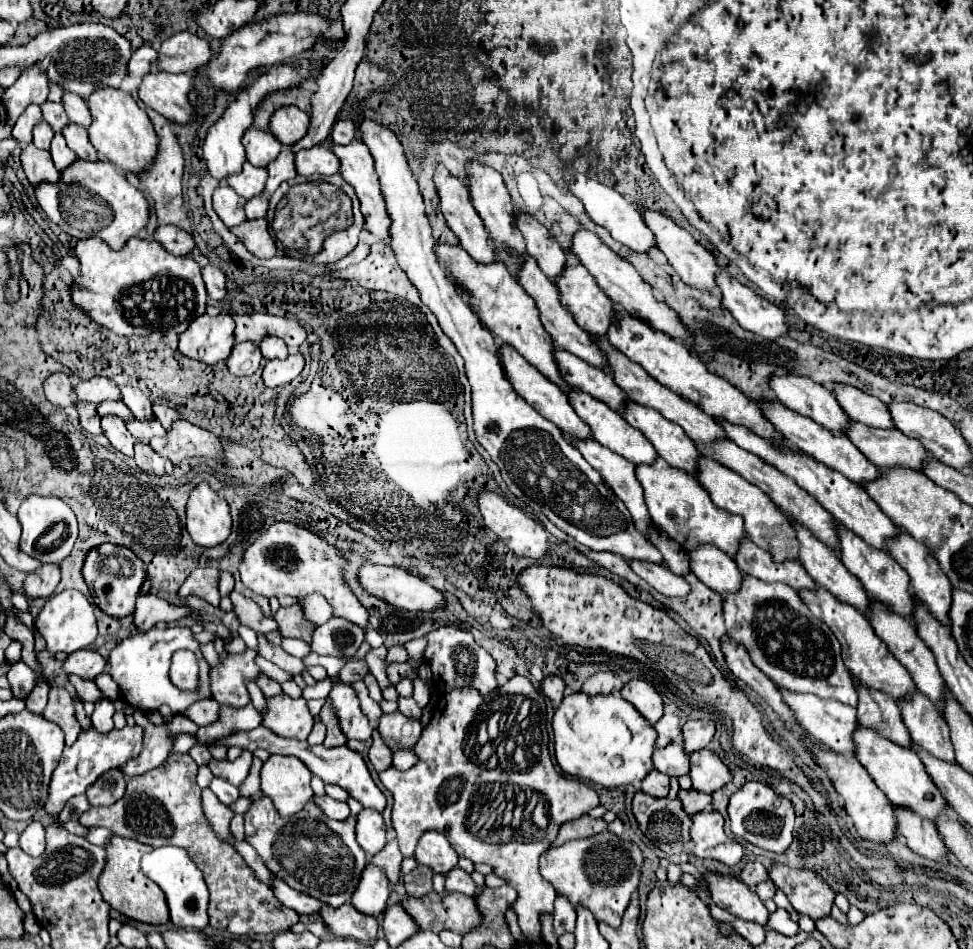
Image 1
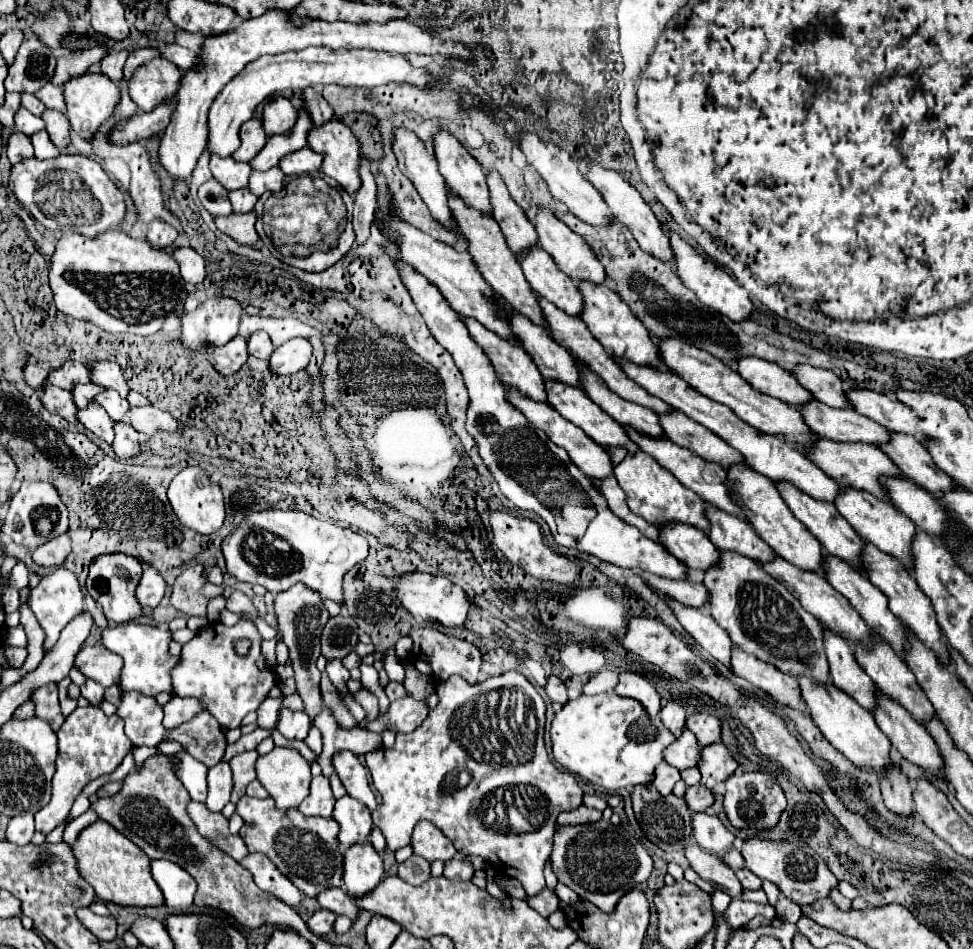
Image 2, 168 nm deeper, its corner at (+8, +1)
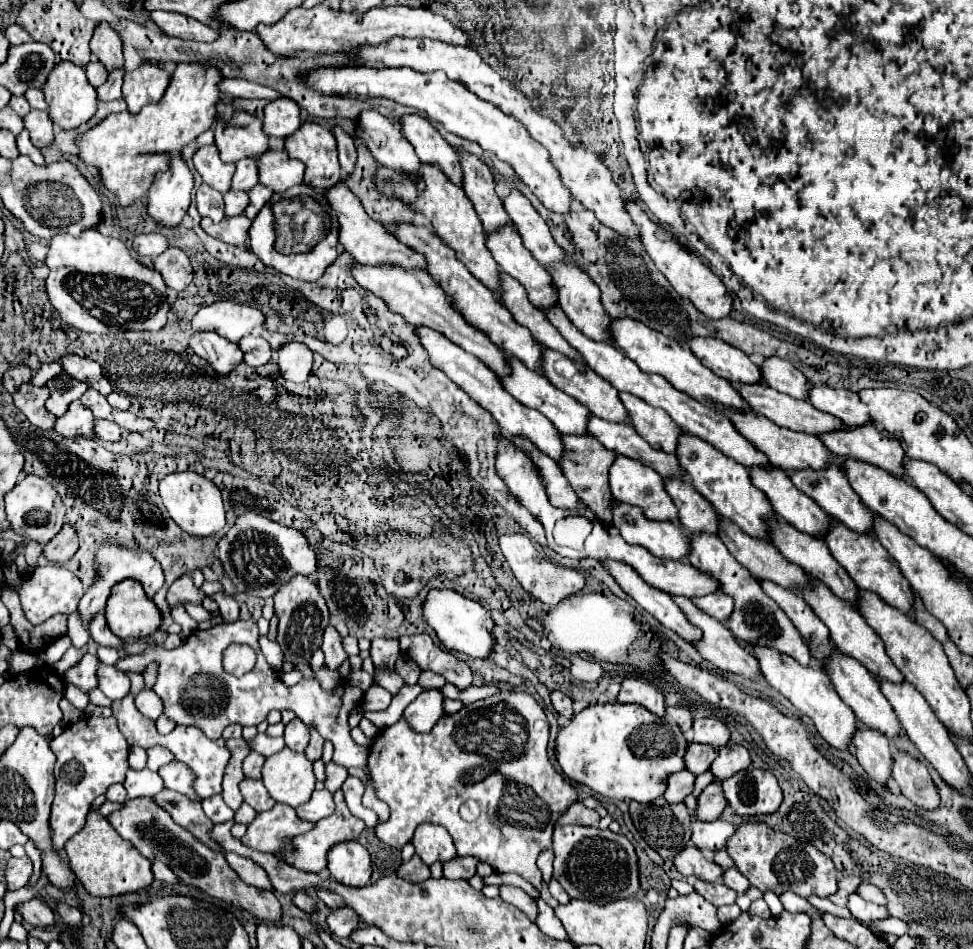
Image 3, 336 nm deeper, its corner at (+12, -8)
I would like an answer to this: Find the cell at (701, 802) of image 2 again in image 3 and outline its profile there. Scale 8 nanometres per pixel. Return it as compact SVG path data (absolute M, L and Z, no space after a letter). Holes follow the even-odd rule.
M712 782L712 784L708 784L708 786L702 790L702 794L700 794L700 798L698 798L696 818L704 820L704 822L718 820L726 806L728 806L728 802L726 802L726 798L724 798L724 794L722 794L720 782Z

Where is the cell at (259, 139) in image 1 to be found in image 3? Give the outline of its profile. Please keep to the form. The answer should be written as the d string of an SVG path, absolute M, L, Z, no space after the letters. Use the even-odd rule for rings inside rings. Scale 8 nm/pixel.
M236 110L232 120L220 120L214 128L214 138L224 162L252 158L268 148L268 136L262 130L262 120L246 110Z

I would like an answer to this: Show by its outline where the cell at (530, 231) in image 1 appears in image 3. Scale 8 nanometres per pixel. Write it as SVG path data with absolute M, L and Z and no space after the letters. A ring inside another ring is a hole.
M458 152L462 166L462 188L472 200L474 210L486 232L502 228L508 224L508 214L504 212L502 200L494 192L494 176L488 166L470 152Z

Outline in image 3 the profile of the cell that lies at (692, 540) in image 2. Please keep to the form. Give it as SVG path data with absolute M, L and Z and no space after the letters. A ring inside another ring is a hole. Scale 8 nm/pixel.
M614 500L612 526L618 528L620 536L628 544L644 546L658 558L682 560L688 552L688 536L682 532L682 528L676 528L672 522L648 520L638 506Z

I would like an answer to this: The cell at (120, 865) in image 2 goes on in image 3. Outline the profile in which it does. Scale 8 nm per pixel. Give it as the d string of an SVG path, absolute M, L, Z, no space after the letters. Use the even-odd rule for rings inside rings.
M98 808L88 812L88 824L76 836L72 836L72 840L68 840L64 850L72 870L76 872L76 878L92 896L120 896L136 892L150 886L154 880L150 870L152 862L120 836Z

